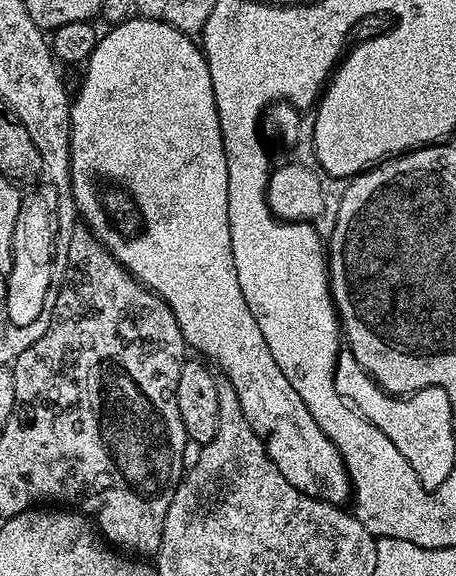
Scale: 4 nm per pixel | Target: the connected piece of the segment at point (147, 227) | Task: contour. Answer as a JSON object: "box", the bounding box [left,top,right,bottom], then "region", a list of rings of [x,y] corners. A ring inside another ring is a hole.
{"box":[69,18,352,506],"region":[[[127,18],[119,24],[109,27],[109,32],[97,39],[90,58],[83,69],[84,82],[82,88],[74,94],[71,101],[72,113],[70,114],[69,136],[69,168],[72,171],[73,196],[76,206],[83,221],[92,228],[93,232],[103,241],[108,252],[120,264],[123,264],[132,276],[141,284],[151,288],[157,296],[161,296],[170,306],[174,318],[184,335],[184,343],[193,353],[199,354],[210,361],[217,369],[221,368],[223,379],[234,386],[234,394],[238,394],[238,402],[242,402],[242,414],[246,414],[246,422],[264,442],[264,449],[268,457],[282,470],[282,478],[290,482],[300,492],[313,496],[316,500],[329,500],[332,504],[341,506],[349,503],[352,495],[352,483],[348,477],[346,466],[342,462],[342,454],[322,434],[322,426],[314,422],[310,410],[306,410],[306,402],[298,395],[298,390],[290,386],[286,374],[278,370],[278,362],[274,362],[274,354],[270,354],[270,346],[266,346],[266,338],[262,338],[262,330],[258,330],[258,322],[254,322],[254,314],[250,314],[250,306],[246,306],[246,298],[242,294],[242,286],[238,286],[238,270],[234,270],[234,254],[230,246],[230,214],[228,213],[228,171],[226,170],[226,150],[222,142],[222,130],[218,118],[218,106],[214,102],[214,90],[210,82],[208,63],[204,61],[201,45],[196,44],[191,35],[166,22],[146,20],[143,18]]]}

